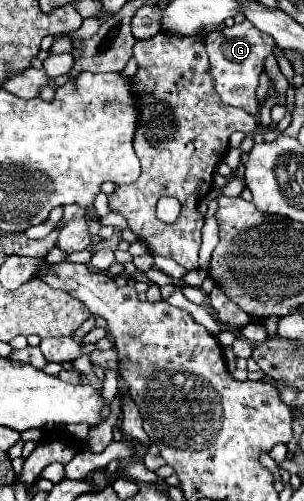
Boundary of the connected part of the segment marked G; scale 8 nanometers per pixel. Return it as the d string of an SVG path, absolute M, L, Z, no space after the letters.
M243 20L241 24L235 24L231 28L223 28L217 32L207 32L205 36L205 48L209 54L211 64L211 78L215 82L215 90L221 96L221 100L229 106L243 108L249 114L259 112L259 100L257 100L257 84L259 76L263 72L265 58L273 52L275 40L269 34L259 32L251 22Z

